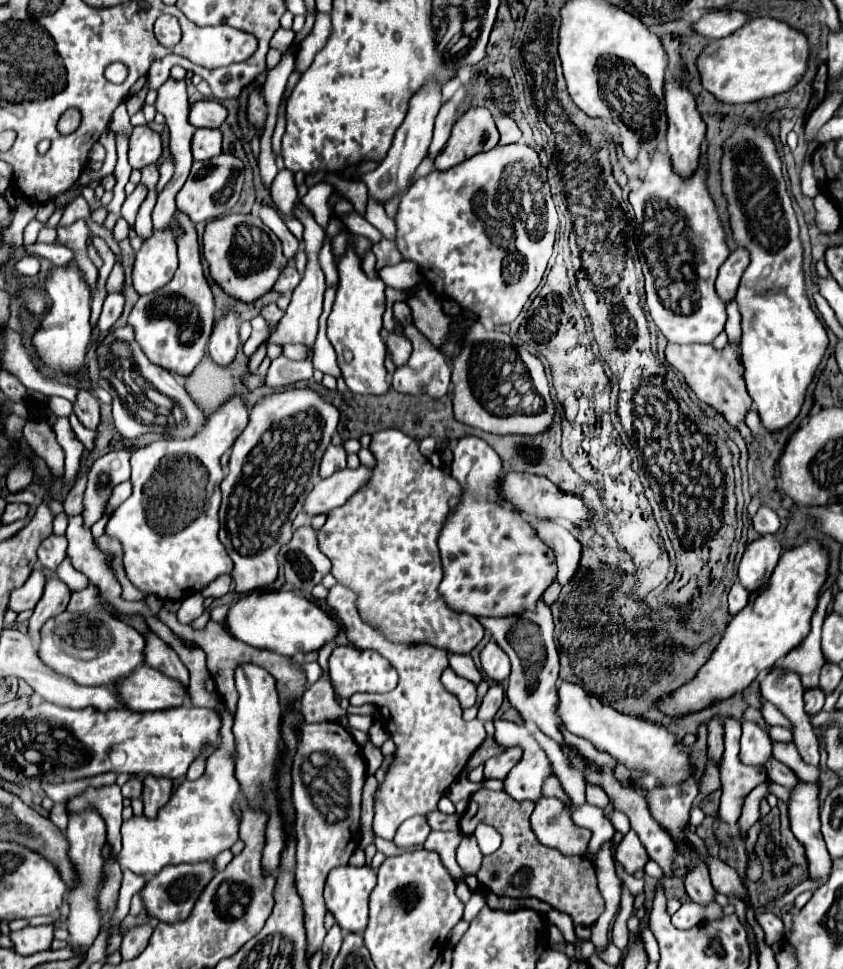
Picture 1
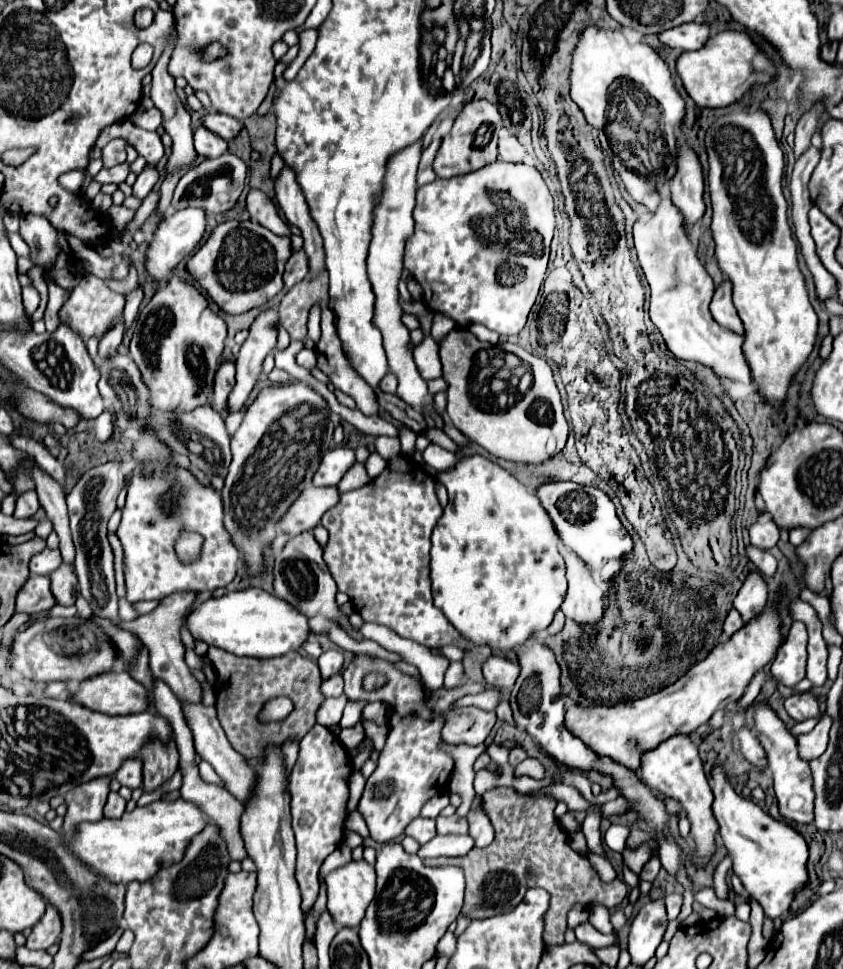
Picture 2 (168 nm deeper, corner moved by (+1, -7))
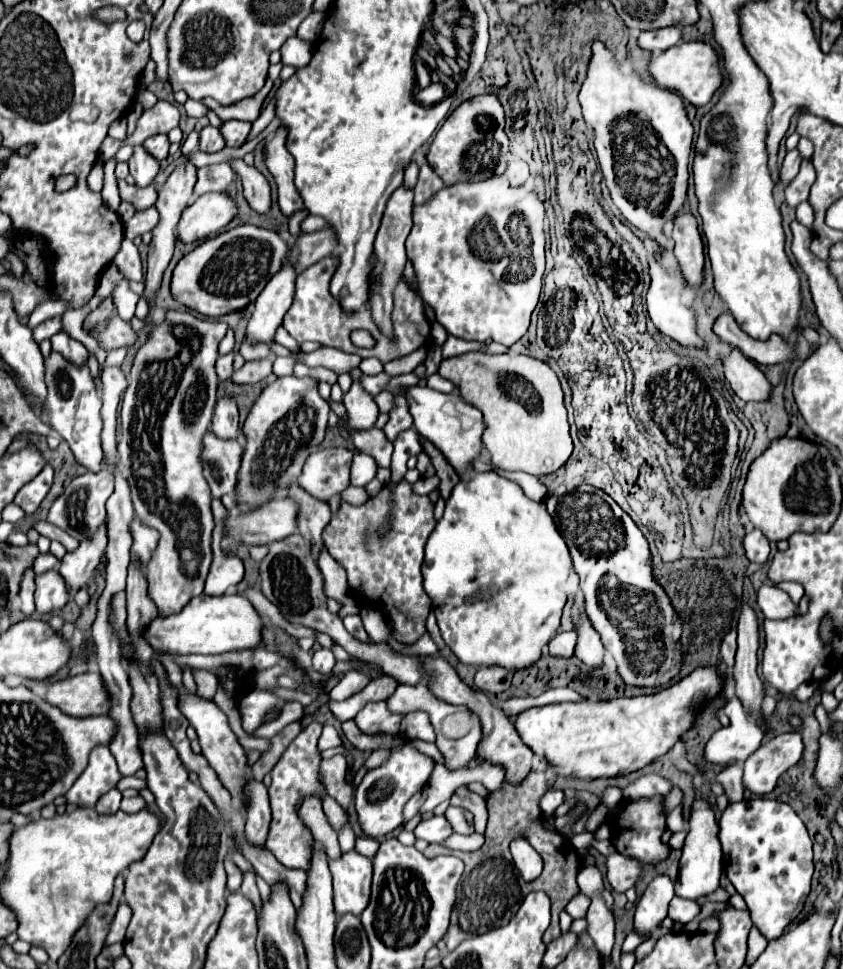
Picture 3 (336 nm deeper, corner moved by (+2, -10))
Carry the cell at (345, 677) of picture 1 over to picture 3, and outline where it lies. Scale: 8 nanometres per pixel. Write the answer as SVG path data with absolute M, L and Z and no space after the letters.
M320 648L320 650L314 652L312 668L314 668L316 672L320 672L320 674L328 674L328 672L332 672L334 664L336 664L336 658L334 658L332 650L328 650L328 648Z

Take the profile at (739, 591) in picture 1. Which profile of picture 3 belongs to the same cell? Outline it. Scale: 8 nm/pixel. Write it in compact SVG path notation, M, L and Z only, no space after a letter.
M732 628L724 640L722 640L722 650L720 656L726 662L726 666L734 666L734 654L736 654L736 628Z

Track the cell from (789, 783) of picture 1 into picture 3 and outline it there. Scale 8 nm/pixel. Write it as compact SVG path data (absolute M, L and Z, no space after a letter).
M736 696L726 704L724 714L730 718L730 726L714 732L706 744L704 756L708 762L722 766L728 762L746 762L746 758L760 748L764 734L754 722L748 722L748 716L744 708L740 708L740 700Z

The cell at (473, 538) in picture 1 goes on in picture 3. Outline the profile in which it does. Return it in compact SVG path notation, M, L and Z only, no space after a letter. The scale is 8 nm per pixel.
M490 470L462 478L454 486L444 516L426 542L422 576L442 638L464 664L498 664L520 670L532 666L548 640L556 636L567 593L579 588L579 577L571 571L571 564L568 546L546 508L530 500L516 482Z

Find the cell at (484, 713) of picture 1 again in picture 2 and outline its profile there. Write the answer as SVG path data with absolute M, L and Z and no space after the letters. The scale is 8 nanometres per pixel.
M461 707L445 713L445 727L441 739L451 745L481 745L495 725L495 713L479 707Z

